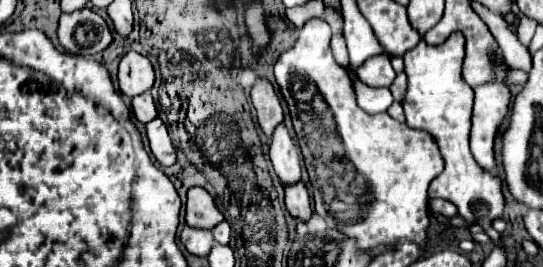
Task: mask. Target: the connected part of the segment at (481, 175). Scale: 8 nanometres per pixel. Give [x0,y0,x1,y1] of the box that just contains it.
[402,32,504,232]

